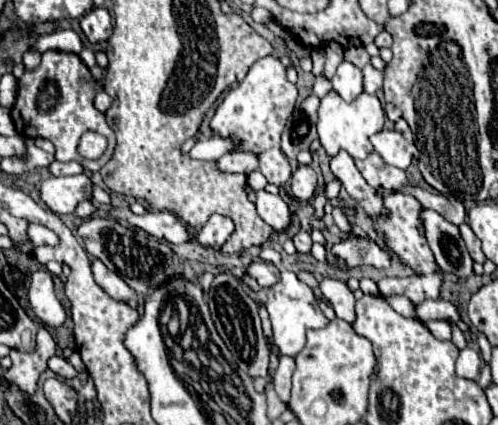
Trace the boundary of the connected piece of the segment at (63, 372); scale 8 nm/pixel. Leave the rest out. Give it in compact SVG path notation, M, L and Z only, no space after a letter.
M52 356L50 362L48 362L50 370L54 370L58 376L70 380L70 378L76 378L78 372L72 368L72 364L66 360L66 358L60 358L60 356Z

